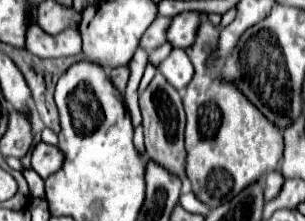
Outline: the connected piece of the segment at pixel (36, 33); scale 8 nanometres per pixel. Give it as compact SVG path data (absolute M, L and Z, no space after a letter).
M30 23L26 29L26 49L38 57L70 57L82 51L82 39L76 27L48 35L36 23Z

